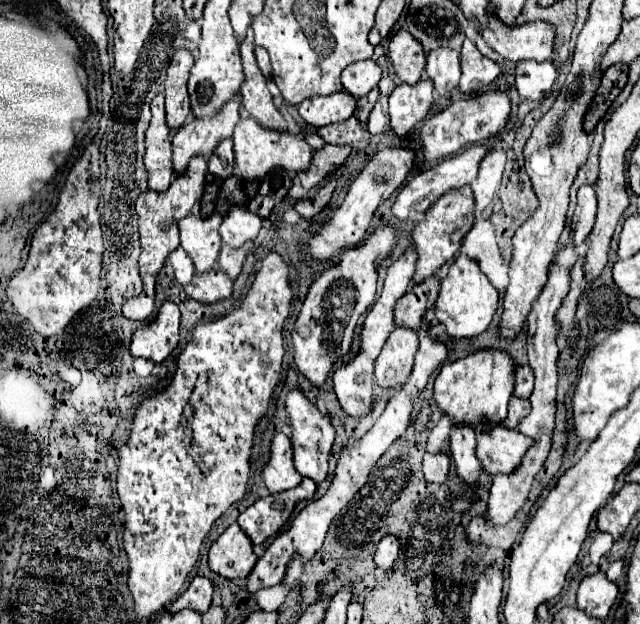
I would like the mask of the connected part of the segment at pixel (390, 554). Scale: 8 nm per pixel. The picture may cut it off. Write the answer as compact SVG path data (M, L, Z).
M388 534L388 536L384 536L384 538L380 540L380 544L378 544L378 548L376 548L376 554L374 554L374 562L376 562L378 568L388 570L388 568L392 568L392 564L396 562L398 554L400 554L400 542L398 542L396 536Z

